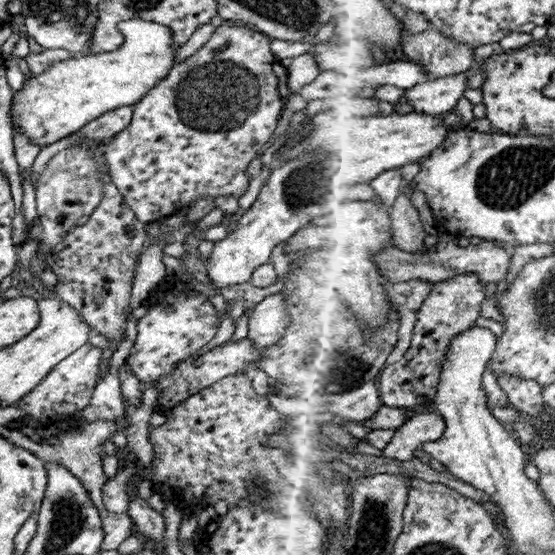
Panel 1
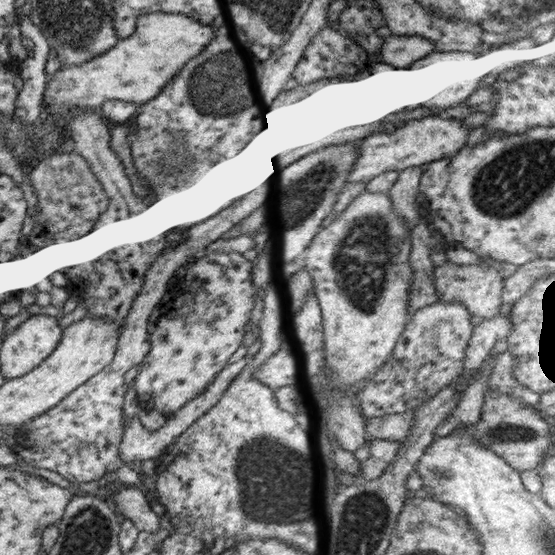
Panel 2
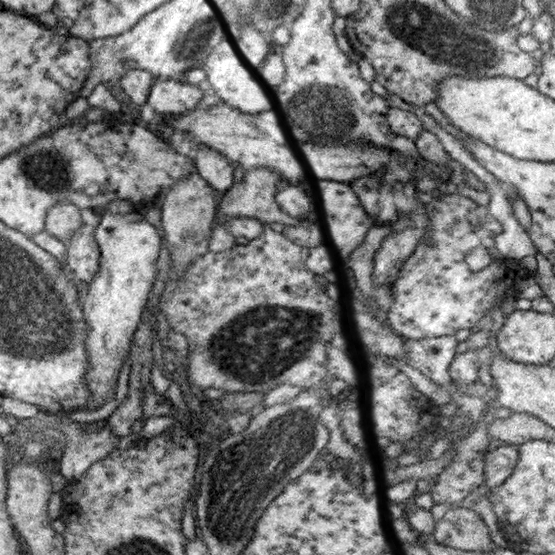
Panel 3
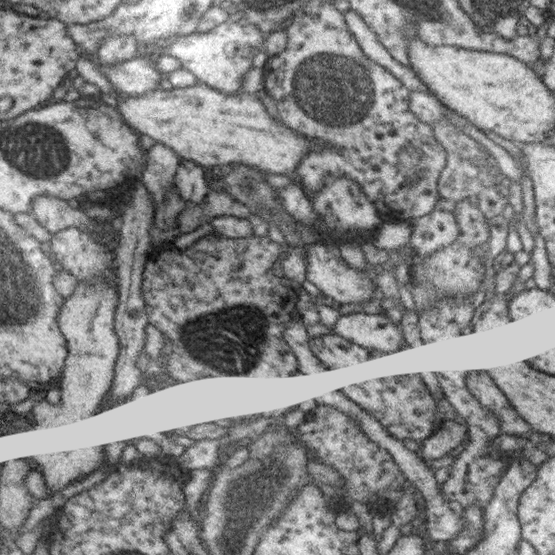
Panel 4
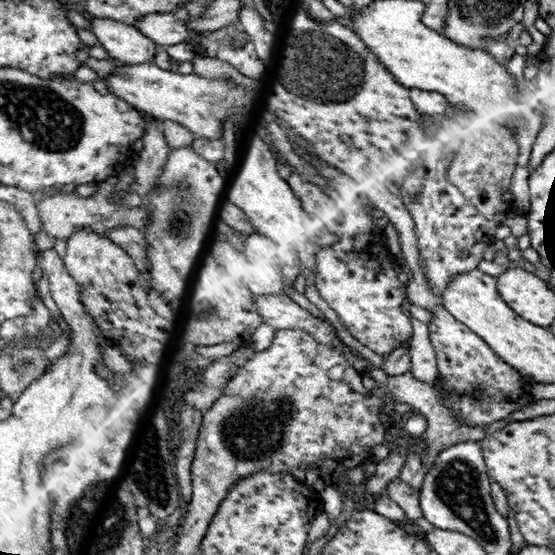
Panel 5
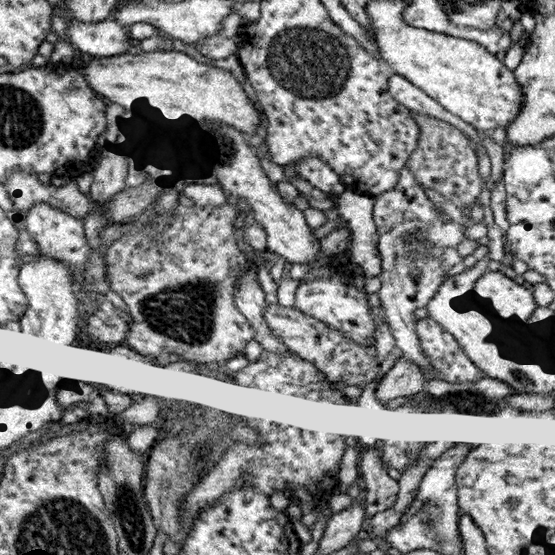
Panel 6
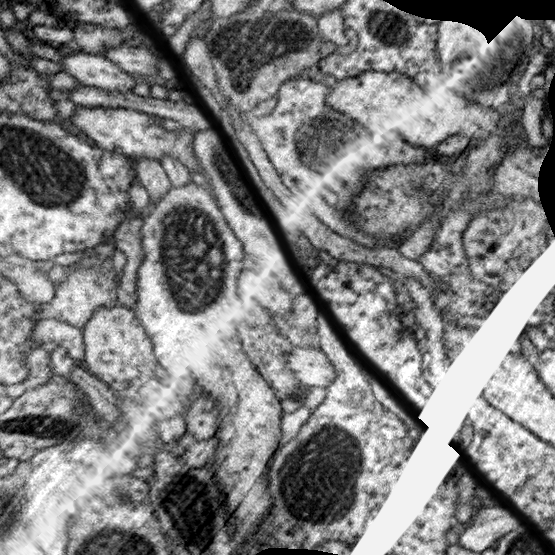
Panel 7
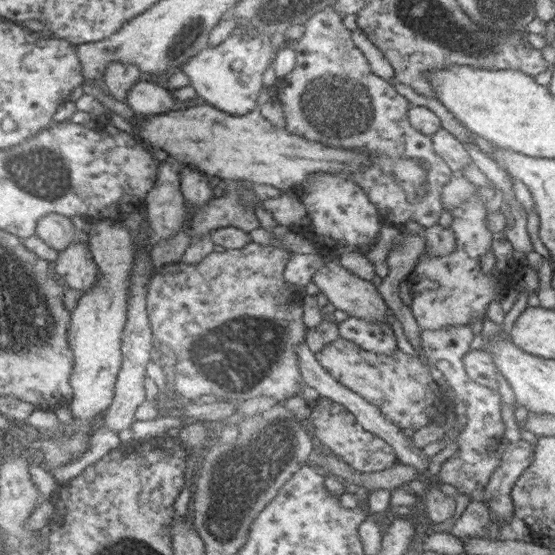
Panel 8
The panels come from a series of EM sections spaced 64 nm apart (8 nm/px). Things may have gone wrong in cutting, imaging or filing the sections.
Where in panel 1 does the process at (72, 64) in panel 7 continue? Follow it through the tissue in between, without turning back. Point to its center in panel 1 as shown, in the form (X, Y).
(435, 97)

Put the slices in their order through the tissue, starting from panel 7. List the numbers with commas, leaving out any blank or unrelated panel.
7, 2, 5, 1, 6, 4, 8, 3

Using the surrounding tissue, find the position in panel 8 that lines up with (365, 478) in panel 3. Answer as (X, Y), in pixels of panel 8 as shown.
(348, 484)

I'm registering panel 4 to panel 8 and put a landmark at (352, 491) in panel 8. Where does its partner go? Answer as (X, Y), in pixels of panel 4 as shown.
(356, 507)

